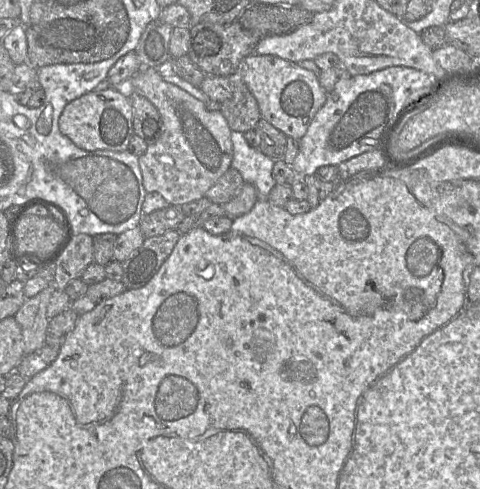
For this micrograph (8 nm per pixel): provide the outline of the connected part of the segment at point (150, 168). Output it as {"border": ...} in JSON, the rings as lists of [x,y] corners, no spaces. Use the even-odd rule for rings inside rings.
{"border":[[[141,67],[128,81],[125,90],[134,90],[147,98],[158,110],[162,134],[139,156],[143,186],[147,193],[157,192],[169,205],[184,205],[205,197],[205,193],[231,167],[233,145],[227,120],[221,111],[210,111],[205,104],[178,86],[163,80],[157,68]]]}

